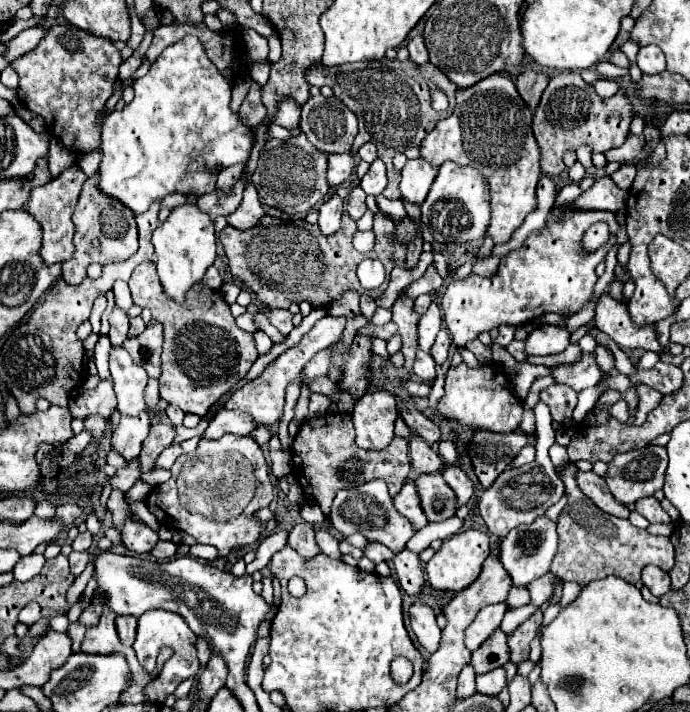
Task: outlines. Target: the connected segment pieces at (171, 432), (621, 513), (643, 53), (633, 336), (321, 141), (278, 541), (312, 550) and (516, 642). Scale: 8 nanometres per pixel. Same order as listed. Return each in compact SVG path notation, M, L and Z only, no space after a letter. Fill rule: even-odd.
M155 420L151 424L149 436L143 441L142 449L139 455L141 460L141 470L143 472L151 472L155 466L155 460L159 458L159 454L173 444L175 438L175 426L169 424L167 420Z
M575 472L575 482L581 488L581 492L585 492L585 496L589 496L593 504L603 512L613 514L617 518L629 518L629 510L625 506L619 506L617 500L609 496L605 482L595 472Z
M641 46L637 54L637 66L643 74L659 74L665 70L665 54L657 46Z
M601 296L597 302L595 322L597 322L597 328L605 332L621 348L643 348L643 350L661 352L655 326L653 324L637 326L631 320L627 306L621 300Z
M317 94L317 96L311 96L301 106L301 130L317 150L329 152L329 154L341 154L351 150L351 144L357 136L357 118L339 98L335 96L323 98L321 94Z
M275 530L273 534L269 534L269 536L259 544L259 548L257 548L257 558L255 558L251 564L247 564L247 574L253 574L253 572L257 572L257 570L263 570L263 568L267 566L267 560L269 560L279 548L283 548L285 540L287 540L287 532L285 532L285 530Z
M307 522L297 524L297 526L291 530L287 542L289 542L291 548L295 548L295 550L299 552L299 556L301 556L303 560L311 560L313 556L321 554L321 548L319 548L317 542L315 542L315 530L313 530L313 526L307 524Z
M537 610L529 620L525 620L525 622L507 638L507 644L509 644L509 660L511 660L513 664L521 664L523 660L529 658L529 642L535 638L537 628L541 626L541 620L543 620L543 614Z

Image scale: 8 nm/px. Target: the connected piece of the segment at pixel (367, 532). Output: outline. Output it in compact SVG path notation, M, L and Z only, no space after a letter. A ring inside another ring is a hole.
M373 480L373 482L365 482L363 486L357 488L345 488L341 492L337 492L333 504L331 504L331 512L329 512L329 524L341 534L341 536L351 536L355 532L361 532L365 538L373 540L373 542L381 542L387 548L391 548L395 554L401 552L407 544L407 540L413 536L413 528L409 528L409 522L395 512L393 508L393 500L385 488L383 480Z

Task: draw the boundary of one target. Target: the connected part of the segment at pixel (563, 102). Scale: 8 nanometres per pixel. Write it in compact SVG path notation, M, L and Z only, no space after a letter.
M557 72L557 74L553 74L551 80L549 80L549 86L545 88L545 92L541 96L541 102L535 110L533 124L531 124L535 140L537 140L539 150L541 150L541 172L551 176L551 178L557 178L565 170L563 152L567 148L575 150L581 144L589 144L593 148L593 152L607 152L611 148L621 146L625 142L627 134L629 134L629 124L631 124L631 104L629 104L629 98L623 92L617 92L613 98L603 100L595 94L591 84L583 82L583 78L577 72Z

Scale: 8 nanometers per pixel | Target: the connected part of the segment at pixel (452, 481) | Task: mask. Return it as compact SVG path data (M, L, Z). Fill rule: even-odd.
M457 466L445 468L445 482L451 486L451 490L455 492L457 498L457 508L465 506L469 502L469 498L473 496L473 482L465 476L465 472Z

